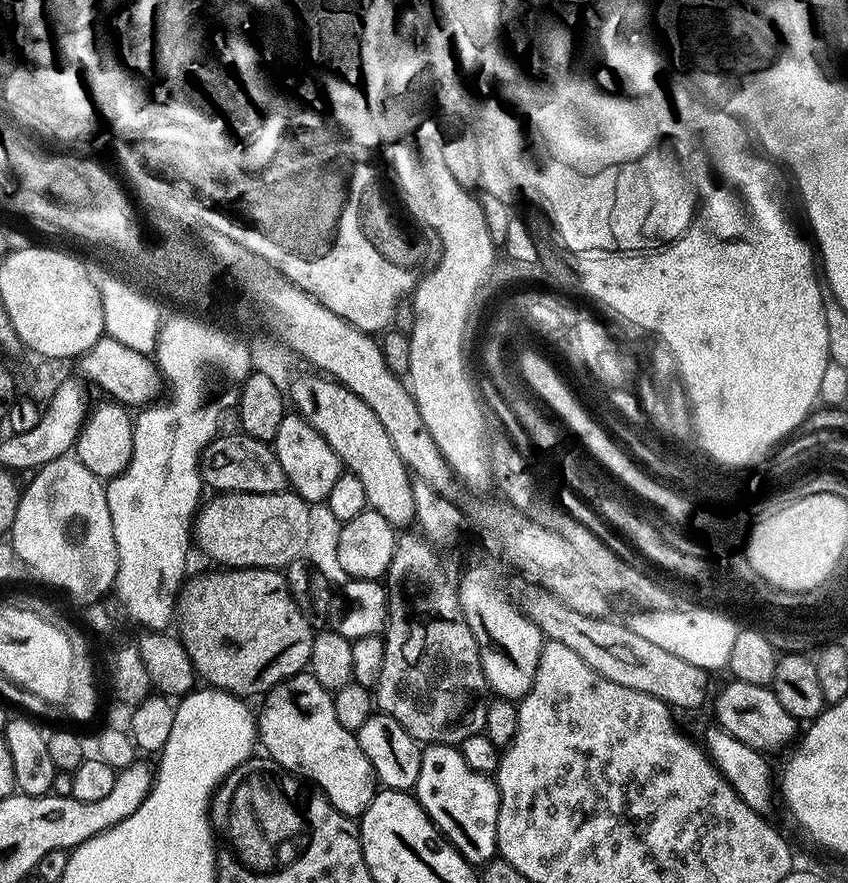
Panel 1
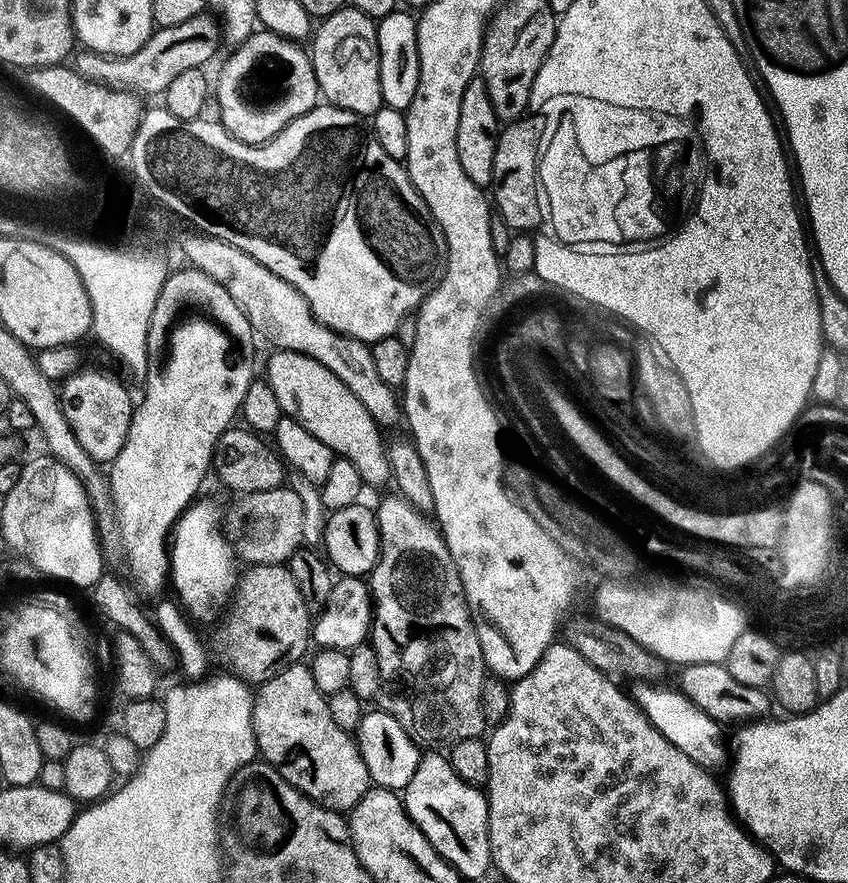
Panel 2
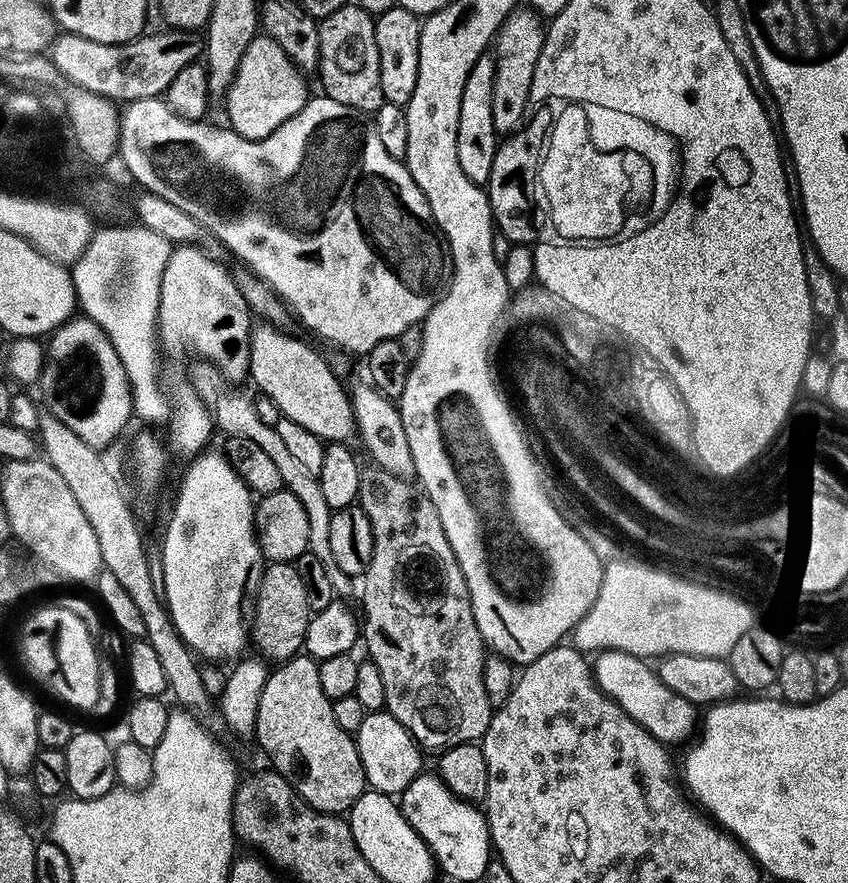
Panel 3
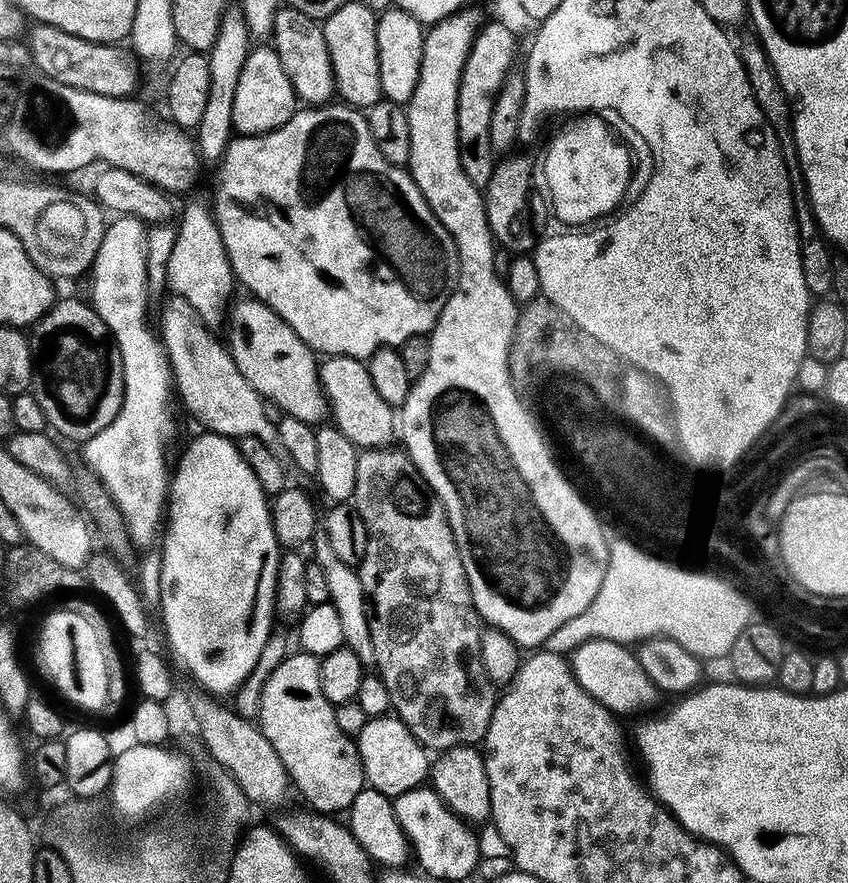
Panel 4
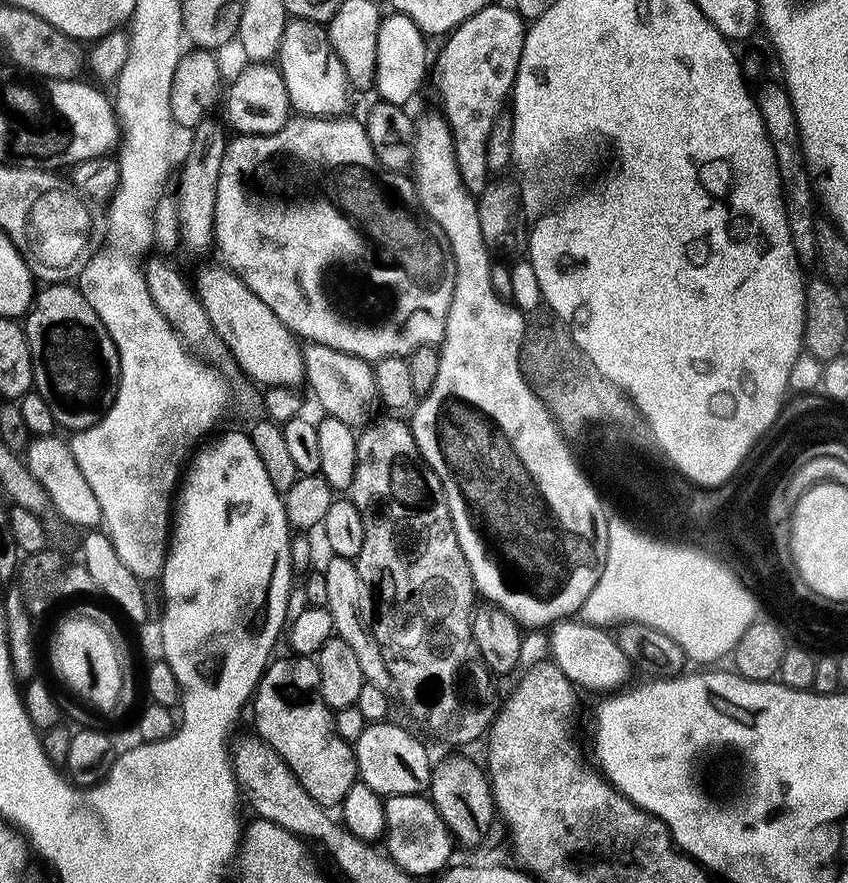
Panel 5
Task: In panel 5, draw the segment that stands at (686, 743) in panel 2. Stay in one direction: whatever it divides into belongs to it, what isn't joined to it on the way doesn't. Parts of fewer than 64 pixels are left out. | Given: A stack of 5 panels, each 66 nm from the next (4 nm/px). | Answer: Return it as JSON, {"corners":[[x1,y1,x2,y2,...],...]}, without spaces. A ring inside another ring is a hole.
{"corners":[[565,618,551,625,549,634,553,663,558,665,573,685,581,689,584,687,612,692,629,679,627,676,632,671,632,663,607,629,574,618]]}

